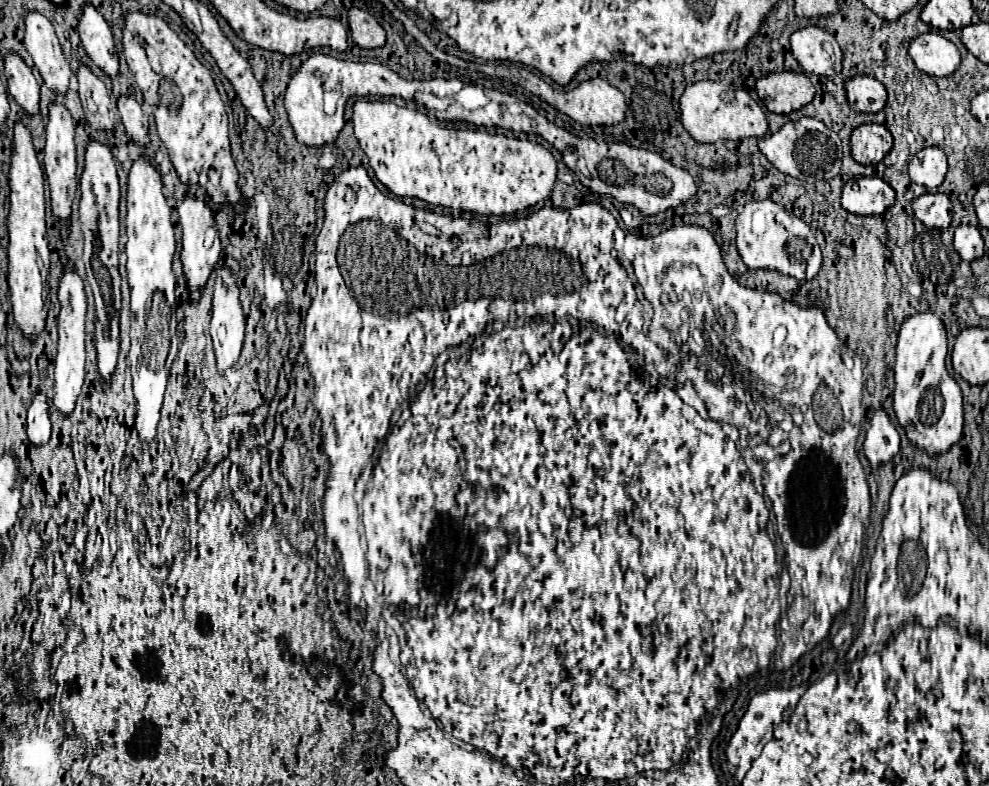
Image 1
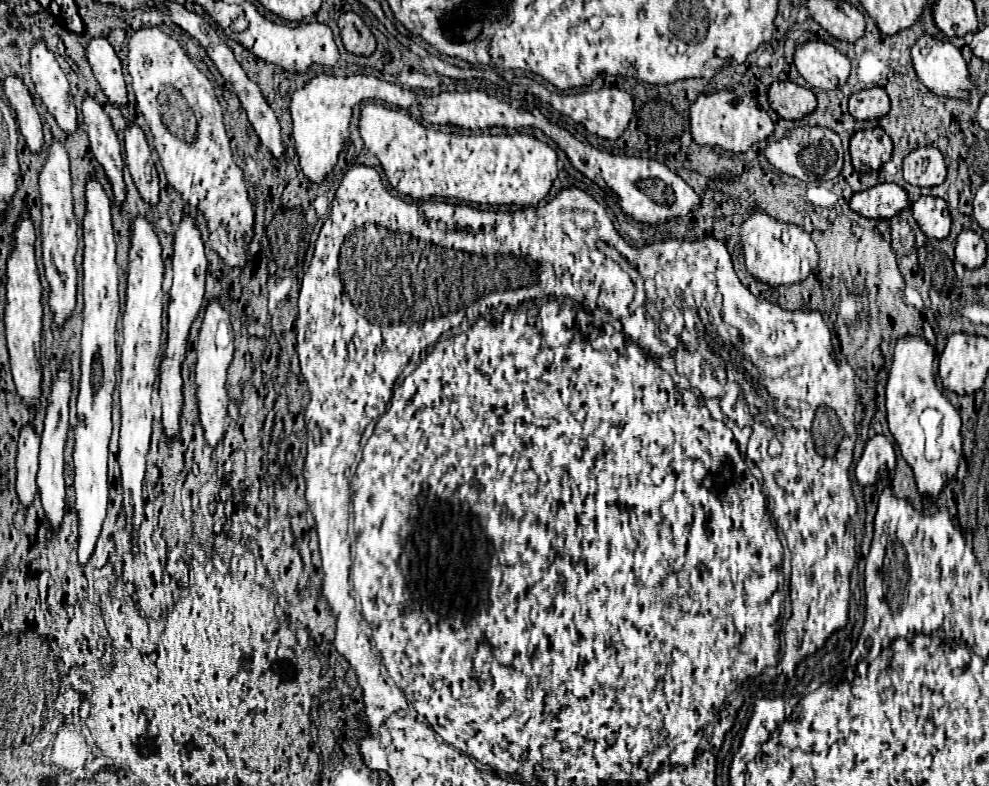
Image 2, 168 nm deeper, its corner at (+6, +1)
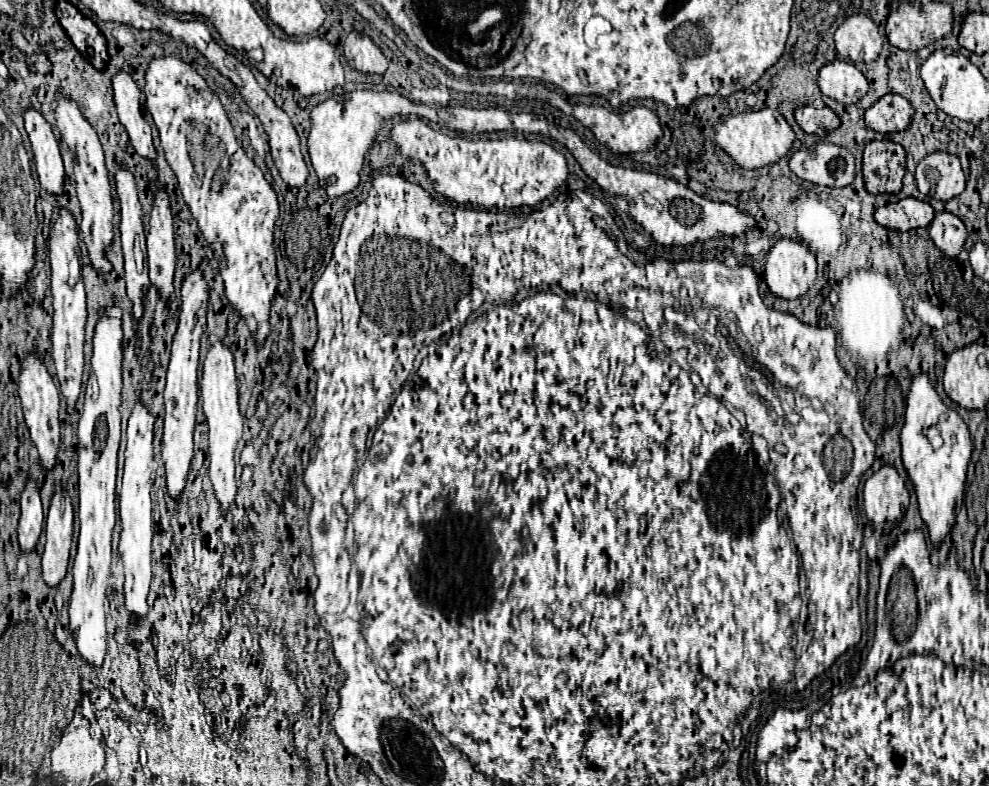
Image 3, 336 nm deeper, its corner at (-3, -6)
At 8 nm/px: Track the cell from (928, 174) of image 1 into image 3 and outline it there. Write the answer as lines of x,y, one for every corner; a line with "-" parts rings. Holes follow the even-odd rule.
932,152
920,160
916,168
916,184
924,196
936,200
952,200
966,188
966,178
958,156
948,152

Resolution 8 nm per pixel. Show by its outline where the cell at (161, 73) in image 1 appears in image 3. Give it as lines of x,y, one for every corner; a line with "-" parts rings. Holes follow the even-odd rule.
172,56
152,60
146,72
144,92
146,108
160,132
166,160
178,178
184,202
220,264
226,298
242,320
256,320
254,342
260,348
270,334
270,306
280,284
272,246
274,224
280,214
276,192
262,170
236,142
232,124
218,96
186,62

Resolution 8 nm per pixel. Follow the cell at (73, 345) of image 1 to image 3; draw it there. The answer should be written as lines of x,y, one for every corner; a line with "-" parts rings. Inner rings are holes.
54,494
46,516
46,548
42,554
42,580
58,586
66,576
74,532
74,512
68,494

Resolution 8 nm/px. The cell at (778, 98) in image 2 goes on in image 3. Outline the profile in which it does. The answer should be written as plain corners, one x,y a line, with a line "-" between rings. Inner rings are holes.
802,106
796,110
796,122
806,134
816,134
820,138
826,136
826,132
832,132
840,126
840,118
828,108
814,108
814,106

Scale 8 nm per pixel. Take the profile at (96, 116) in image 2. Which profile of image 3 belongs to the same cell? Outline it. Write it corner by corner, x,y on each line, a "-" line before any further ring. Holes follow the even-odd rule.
120,168
116,172
116,190
118,190
118,202
120,202
120,232
122,232
122,250
124,250
124,262
126,262
126,290
128,290
128,298
132,302
132,316
136,322
140,322
142,314
144,314
144,296
150,288
150,280
148,280
148,260
146,260
146,238
144,238
144,228
142,228
142,210
140,210
140,202
138,202
138,194
136,194
136,184
132,174
126,168

